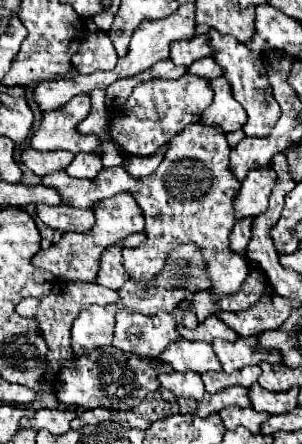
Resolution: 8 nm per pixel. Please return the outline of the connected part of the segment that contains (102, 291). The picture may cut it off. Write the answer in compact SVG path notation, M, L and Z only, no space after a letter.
M56 282L50 296L46 296L46 298L32 298L32 296L28 296L28 298L24 298L16 306L16 312L20 316L28 316L28 318L36 318L38 320L40 332L42 332L42 336L44 336L48 346L46 361L51 378L43 379L39 382L39 392L56 394L56 377L60 370L64 366L66 368L74 366L72 364L74 352L70 348L70 328L72 328L74 318L80 314L80 310L84 310L84 308L88 308L92 304L110 304L110 302L118 302L118 300L120 300L120 296L118 296L116 290L98 286L94 282Z

